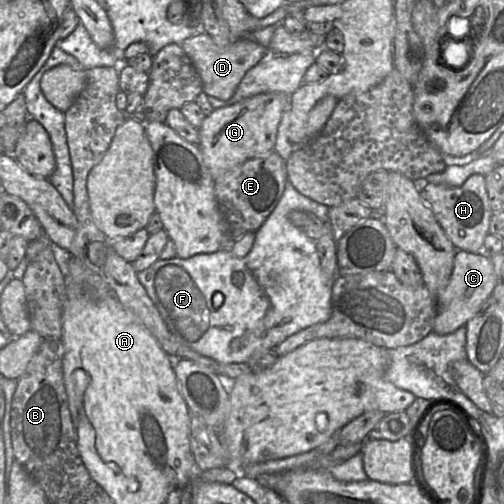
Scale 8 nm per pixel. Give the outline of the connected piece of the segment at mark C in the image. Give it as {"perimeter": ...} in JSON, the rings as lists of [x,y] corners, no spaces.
{"perimeter":[[[456,250],[453,271],[449,283],[436,295],[437,314],[432,332],[447,335],[465,324],[476,315],[483,303],[492,296],[496,285],[493,263],[485,253],[471,253]]]}

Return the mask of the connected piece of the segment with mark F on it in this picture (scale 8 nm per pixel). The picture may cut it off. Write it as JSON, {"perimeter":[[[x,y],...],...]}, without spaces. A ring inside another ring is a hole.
{"perimeter":[[[287,180],[276,207],[261,227],[254,231],[255,241],[246,256],[236,257],[230,249],[221,249],[187,259],[158,260],[137,273],[139,282],[168,329],[181,343],[219,364],[247,364],[255,354],[273,349],[296,332],[330,318],[333,280],[329,280],[321,269],[316,242],[288,219],[293,210],[311,212],[329,224],[329,207],[302,195]]]}

